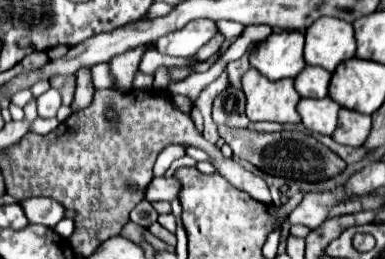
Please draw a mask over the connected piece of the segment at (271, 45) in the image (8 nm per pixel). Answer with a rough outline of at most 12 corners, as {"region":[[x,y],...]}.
{"region":[[273,32],[249,62],[269,80],[305,68],[301,32]]}

